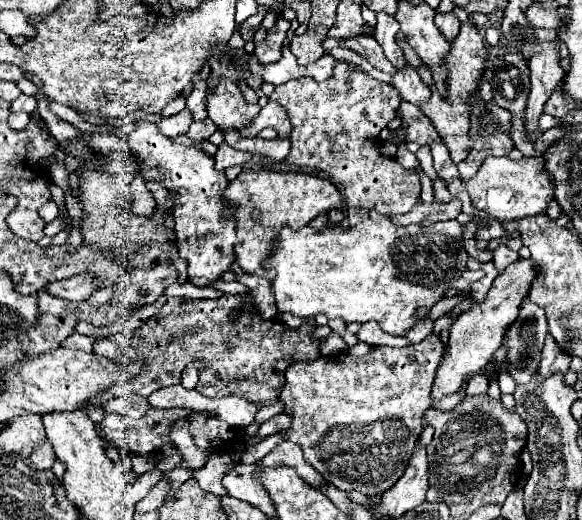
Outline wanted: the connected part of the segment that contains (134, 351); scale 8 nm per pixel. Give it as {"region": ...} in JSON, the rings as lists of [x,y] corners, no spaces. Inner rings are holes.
{"region":[[[223,295],[221,299],[189,299],[189,297],[171,297],[163,309],[151,317],[147,323],[143,323],[139,329],[131,333],[115,333],[111,337],[99,339],[93,347],[95,355],[103,355],[105,359],[111,359],[115,363],[127,363],[127,359],[143,359],[147,363],[147,371],[143,375],[137,375],[137,381],[131,383],[133,391],[141,385],[145,397],[149,397],[153,391],[179,385],[181,383],[181,371],[191,361],[205,361],[207,367],[199,371],[199,391],[209,393],[209,397],[225,397],[225,395],[241,395],[255,403],[275,403],[281,385],[285,383],[285,369],[295,361],[315,361],[321,357],[319,351],[319,339],[313,337],[313,331],[317,329],[317,323],[301,325],[299,329],[291,329],[283,325],[281,321],[273,319],[267,321],[259,315],[255,309],[253,299],[247,295]]]}

